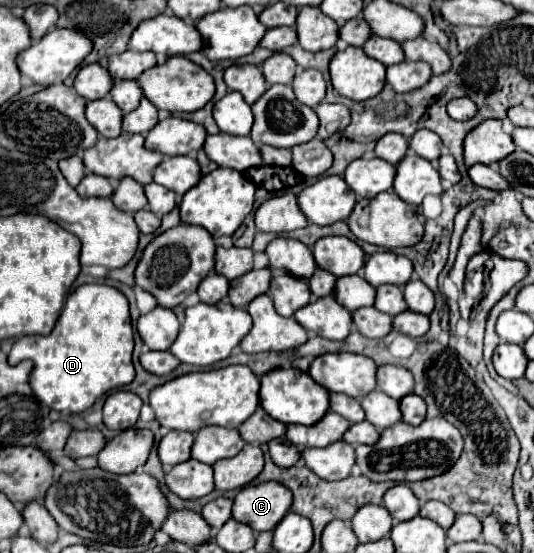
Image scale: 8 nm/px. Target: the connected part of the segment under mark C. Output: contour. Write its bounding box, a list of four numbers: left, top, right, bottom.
[232,482,292,532]

